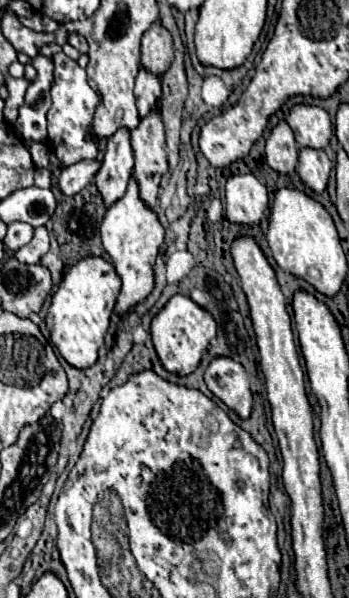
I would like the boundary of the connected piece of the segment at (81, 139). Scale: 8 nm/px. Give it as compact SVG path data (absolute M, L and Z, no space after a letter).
M59 52L53 56L53 64L55 64L53 90L51 90L53 106L47 114L49 146L65 166L79 162L81 158L97 158L97 140L87 138L87 132L89 132L93 112L99 104L99 96L95 94L95 90L91 90L91 86L87 84L85 70L75 60Z

